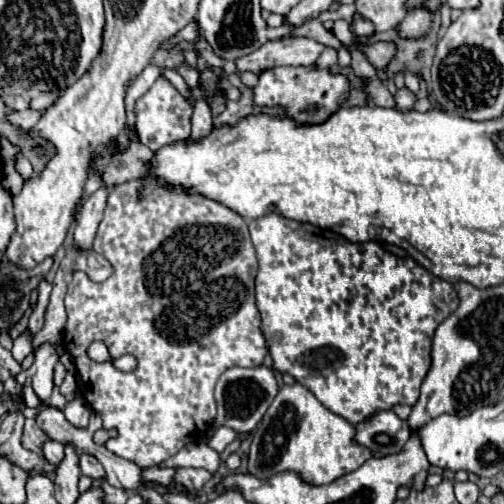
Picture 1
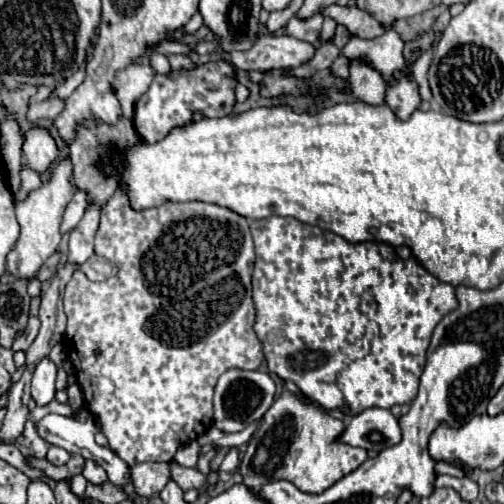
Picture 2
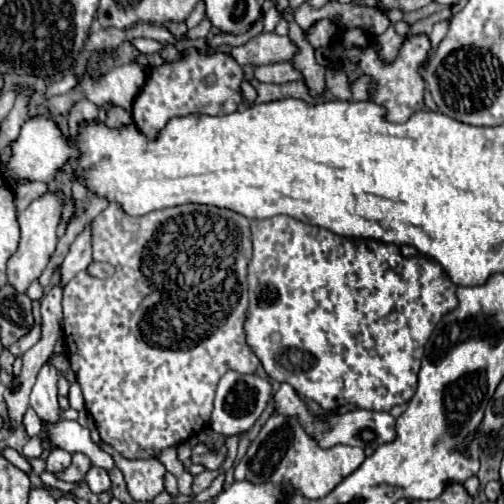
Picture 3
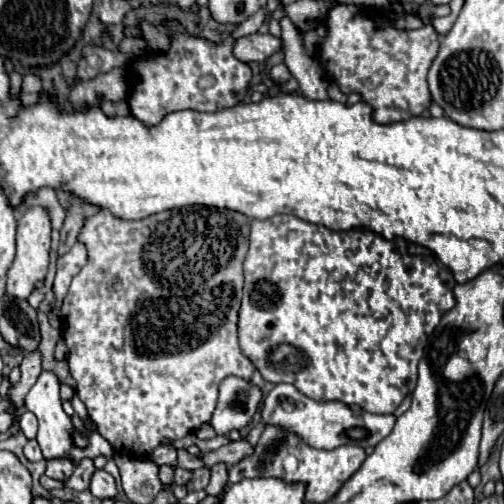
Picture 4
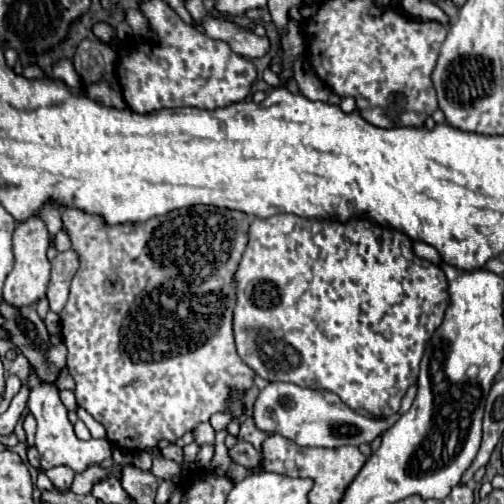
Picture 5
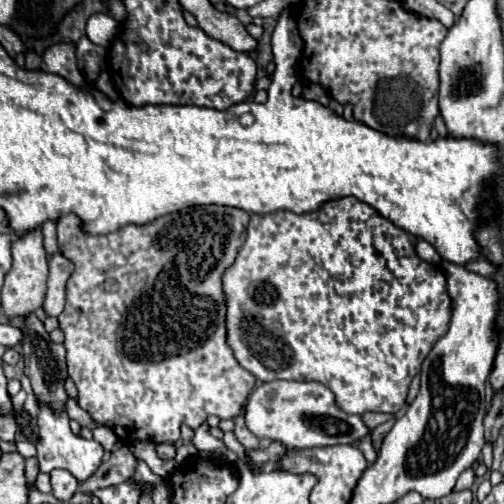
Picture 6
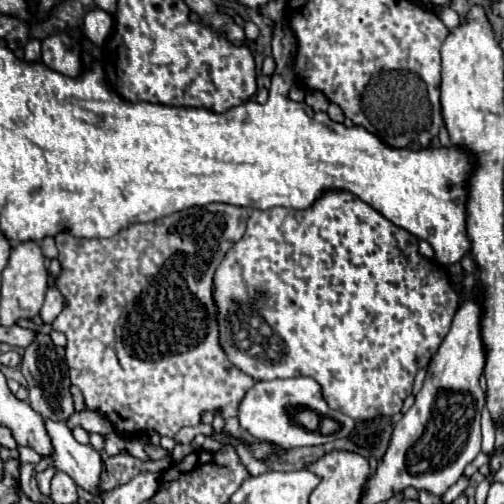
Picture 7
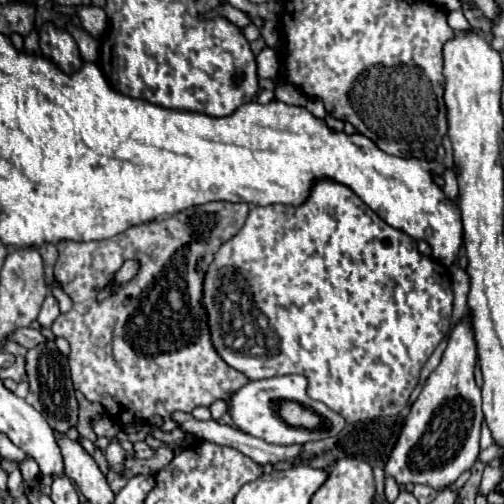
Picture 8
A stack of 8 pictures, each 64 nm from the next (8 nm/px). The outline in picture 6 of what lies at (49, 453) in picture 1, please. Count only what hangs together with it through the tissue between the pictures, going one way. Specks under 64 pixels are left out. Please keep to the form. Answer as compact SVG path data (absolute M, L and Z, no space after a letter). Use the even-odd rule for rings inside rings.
M52 470L52 472L50 472L50 478L52 478L52 494L54 494L58 500L68 500L68 498L72 498L72 494L76 492L78 480L76 480L70 472Z

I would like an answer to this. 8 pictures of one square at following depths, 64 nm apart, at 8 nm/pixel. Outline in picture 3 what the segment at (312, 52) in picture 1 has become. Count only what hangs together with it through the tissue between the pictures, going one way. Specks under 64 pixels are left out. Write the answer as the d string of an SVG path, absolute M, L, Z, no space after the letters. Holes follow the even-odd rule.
M262 32L244 46L232 48L230 54L240 66L266 66L278 62L292 62L292 58L298 54L298 48L288 36L278 36L276 32Z

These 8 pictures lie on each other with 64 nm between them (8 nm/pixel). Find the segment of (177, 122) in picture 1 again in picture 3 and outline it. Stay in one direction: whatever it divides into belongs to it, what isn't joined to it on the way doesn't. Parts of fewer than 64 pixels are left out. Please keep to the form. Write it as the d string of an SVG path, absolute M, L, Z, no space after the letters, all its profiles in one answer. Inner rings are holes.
M188 50L180 62L164 64L160 68L150 68L146 86L136 96L132 106L134 124L154 140L172 120L172 116L188 116L188 114L208 114L208 116L224 116L228 112L236 112L242 96L240 96L242 68L230 54L214 54L204 56L198 50Z

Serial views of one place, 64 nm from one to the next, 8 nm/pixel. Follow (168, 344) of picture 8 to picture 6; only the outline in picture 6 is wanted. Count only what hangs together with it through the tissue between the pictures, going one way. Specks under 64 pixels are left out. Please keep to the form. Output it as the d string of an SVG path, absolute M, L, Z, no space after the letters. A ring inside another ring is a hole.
M192 206L180 212L172 212L160 216L142 226L124 226L110 234L88 234L84 230L84 222L76 214L64 214L58 220L58 246L64 256L74 262L74 272L66 284L66 308L58 316L60 330L64 332L64 346L66 346L66 360L68 360L68 376L74 380L78 388L78 406L84 408L94 422L108 426L122 444L130 446L134 442L154 442L154 444L172 444L180 438L180 428L186 424L190 428L198 428L206 422L208 416L216 414L220 418L236 418L244 400L248 398L250 390L254 388L256 378L246 368L236 364L232 356L232 348L228 348L226 336L226 296L222 278L224 272L234 264L246 236L250 214L238 208L228 206Z

